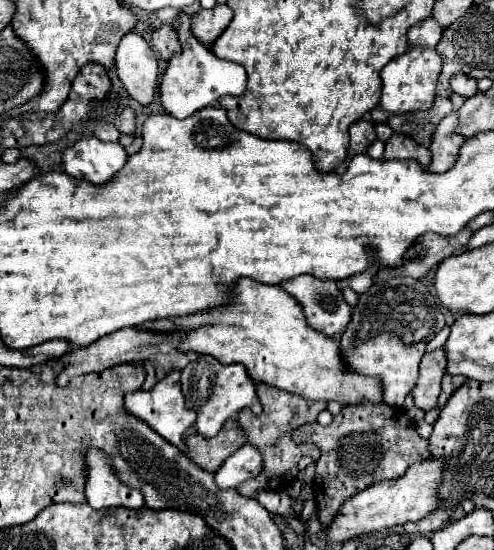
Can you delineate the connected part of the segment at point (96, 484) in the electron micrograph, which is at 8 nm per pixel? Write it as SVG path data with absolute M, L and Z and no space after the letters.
M90 449L86 455L88 465L88 481L86 481L86 497L90 507L126 507L140 509L144 505L144 495L138 489L124 485L114 471L110 469L110 461L102 451Z

